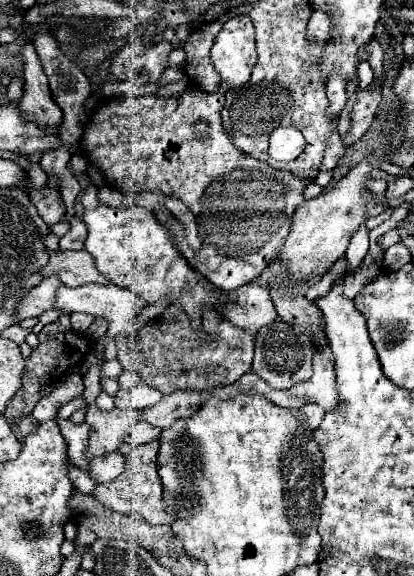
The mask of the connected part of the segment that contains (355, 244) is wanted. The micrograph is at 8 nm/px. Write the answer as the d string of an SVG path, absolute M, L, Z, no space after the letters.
M363 226L359 228L359 232L351 238L349 248L345 252L345 260L347 260L347 274L353 274L355 268L359 268L363 256L369 250L369 230Z

